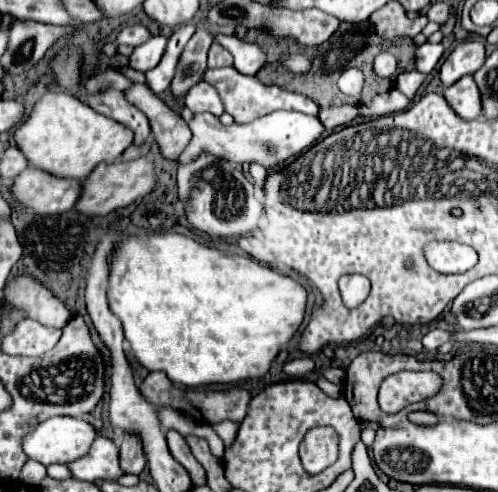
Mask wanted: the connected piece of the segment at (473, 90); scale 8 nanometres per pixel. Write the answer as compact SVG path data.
M464 76L456 84L448 86L444 90L444 98L450 104L450 108L462 118L462 120L474 120L482 114L480 110L480 94L474 84L474 76Z

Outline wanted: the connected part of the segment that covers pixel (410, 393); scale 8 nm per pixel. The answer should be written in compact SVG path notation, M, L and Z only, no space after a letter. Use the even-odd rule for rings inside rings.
M398 372L382 382L378 404L386 414L396 414L412 402L436 396L442 384L442 378L434 372Z

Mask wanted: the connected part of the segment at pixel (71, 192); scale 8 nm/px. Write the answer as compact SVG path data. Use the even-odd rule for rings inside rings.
M26 168L14 178L12 196L36 214L62 214L72 210L82 184L78 180L56 178L38 168Z

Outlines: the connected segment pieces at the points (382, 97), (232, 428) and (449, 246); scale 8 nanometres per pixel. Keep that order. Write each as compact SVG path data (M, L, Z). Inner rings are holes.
M398 88L388 90L386 94L378 94L370 104L360 106L362 116L372 116L372 118L382 118L394 112L402 112L408 108L408 100L404 98L404 94Z
M220 422L218 426L212 426L216 430L216 434L224 440L226 446L230 446L236 438L236 432L238 432L238 424L236 422Z
M430 242L426 250L430 250L430 267L442 274L466 272L478 260L470 246L458 242Z

